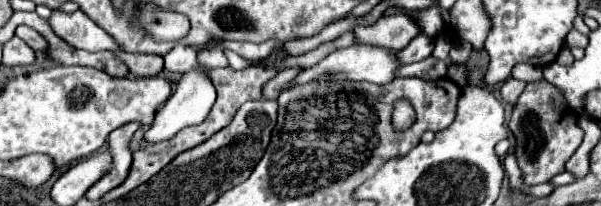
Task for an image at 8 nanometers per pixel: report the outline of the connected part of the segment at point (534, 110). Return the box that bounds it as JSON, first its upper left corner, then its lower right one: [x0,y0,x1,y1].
[508,79,584,187]

